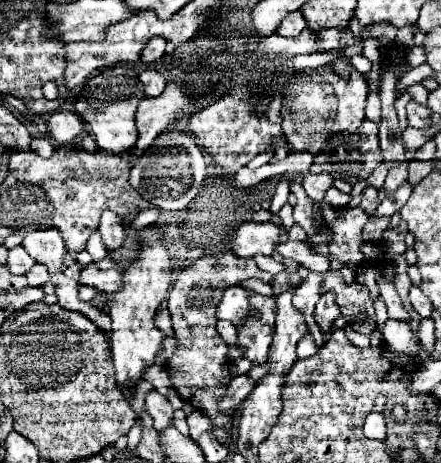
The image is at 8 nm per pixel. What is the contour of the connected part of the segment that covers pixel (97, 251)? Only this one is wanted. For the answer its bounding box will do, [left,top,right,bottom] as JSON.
[87,231,109,261]

